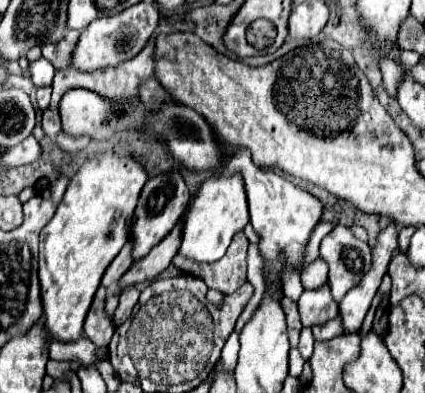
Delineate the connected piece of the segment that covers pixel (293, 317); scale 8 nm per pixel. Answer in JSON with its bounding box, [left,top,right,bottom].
[282,298,302,346]

